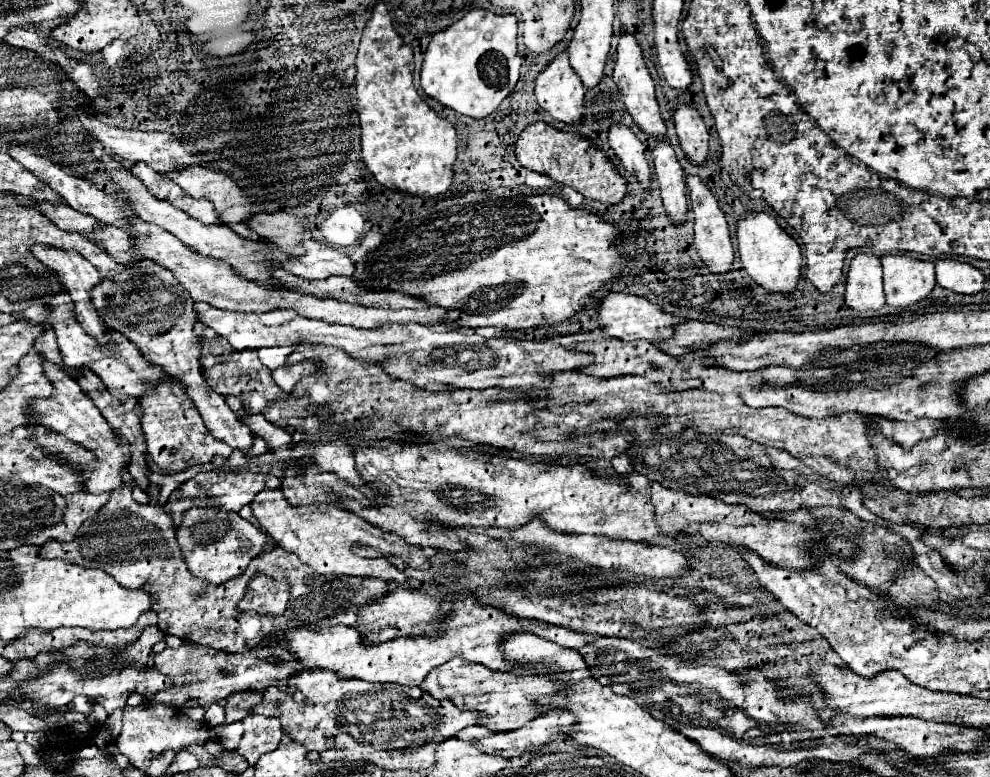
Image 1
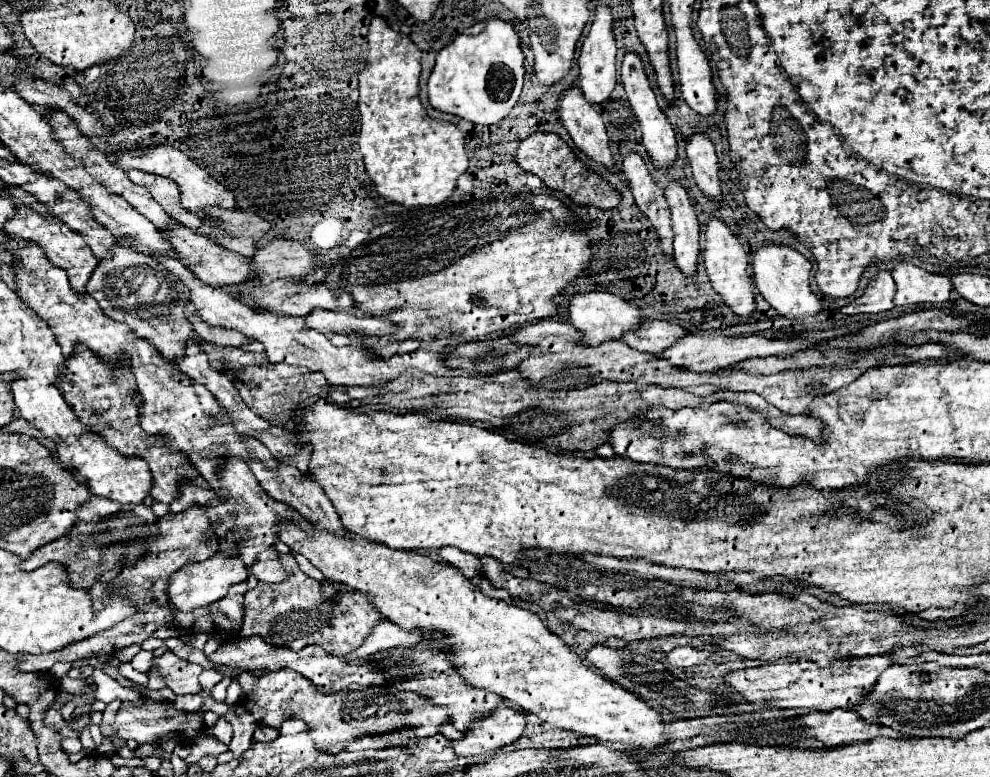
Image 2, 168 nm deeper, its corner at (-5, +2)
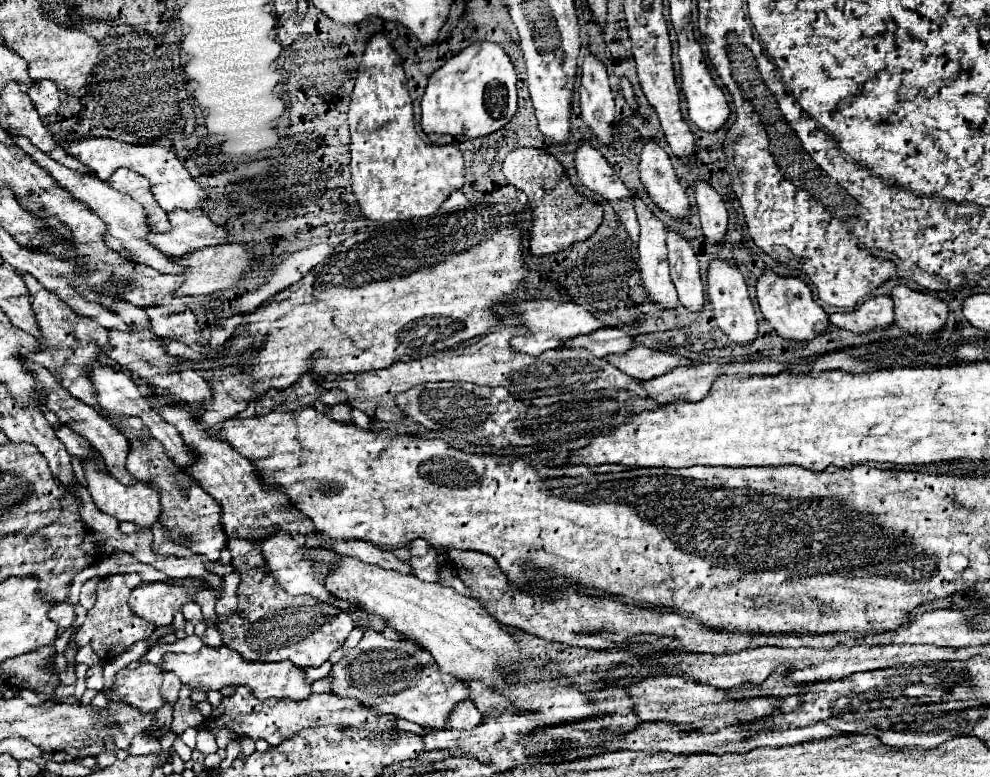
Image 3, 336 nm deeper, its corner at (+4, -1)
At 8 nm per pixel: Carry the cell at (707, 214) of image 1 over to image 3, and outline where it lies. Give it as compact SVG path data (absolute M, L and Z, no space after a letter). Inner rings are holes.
M712 260L708 264L708 300L714 308L714 316L718 326L726 332L726 336L732 342L738 344L750 344L756 338L756 312L752 306L752 300L748 296L748 288L746 288L746 280L742 276L742 272L738 270L738 266L734 266L728 260Z

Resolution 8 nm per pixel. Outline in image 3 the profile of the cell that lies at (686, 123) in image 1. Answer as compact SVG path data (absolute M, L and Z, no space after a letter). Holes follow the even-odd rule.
M696 180L694 198L696 198L696 208L700 214L704 236L710 242L722 242L728 228L728 212L724 208L720 194L706 180Z

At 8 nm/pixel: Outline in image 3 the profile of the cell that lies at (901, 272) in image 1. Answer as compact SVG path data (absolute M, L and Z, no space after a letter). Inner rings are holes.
M898 284L892 290L892 300L894 320L910 334L920 334L920 338L932 340L946 324L948 306L932 294L916 292Z

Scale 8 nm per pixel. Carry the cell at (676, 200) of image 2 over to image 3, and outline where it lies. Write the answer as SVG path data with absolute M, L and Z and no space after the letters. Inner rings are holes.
M670 228L668 238L666 238L666 246L668 246L670 276L672 276L672 282L678 290L680 304L692 312L702 310L706 296L704 296L700 268L698 268L696 254L692 250L692 244L680 232Z

